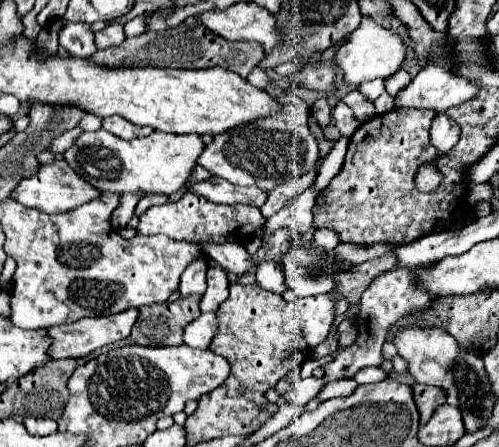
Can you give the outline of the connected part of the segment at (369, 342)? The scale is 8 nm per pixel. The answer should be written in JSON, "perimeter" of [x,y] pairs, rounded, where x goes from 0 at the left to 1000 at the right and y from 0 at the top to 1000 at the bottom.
{"perimeter":[[[784,602],[764,611],[760,620],[747,624],[747,633],[735,642],[735,651],[723,664],[723,687],[715,700],[715,754],[707,763],[707,772],[699,776],[679,776],[667,790],[667,808],[659,808],[655,817],[647,817],[651,826],[651,843],[631,848],[627,839],[619,848],[607,848],[599,857],[587,861],[587,870],[567,888],[571,902],[595,902],[595,906],[615,906],[627,884],[639,879],[639,870],[659,857],[659,852],[675,852],[687,843],[707,843],[719,826],[727,821],[764,821],[768,812],[768,794],[764,794],[764,776],[772,767],[772,749],[780,745],[780,732],[788,723],[796,723],[796,714],[816,709],[816,705],[832,705],[832,700],[848,700],[856,691],[868,687],[868,660],[852,660],[852,651],[844,651],[844,642],[836,647],[836,624],[828,624],[828,602]]]}

